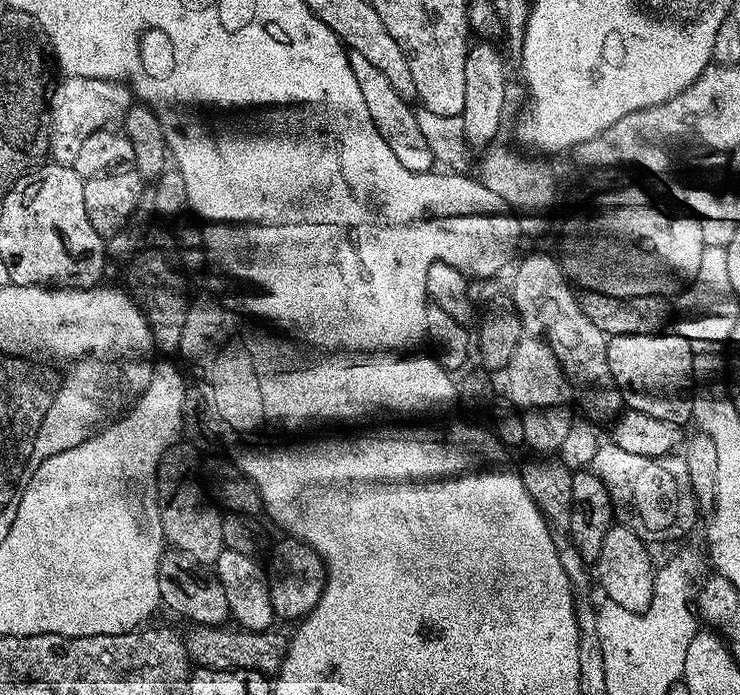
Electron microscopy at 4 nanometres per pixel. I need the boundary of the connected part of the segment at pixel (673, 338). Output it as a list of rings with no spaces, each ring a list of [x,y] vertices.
[[[679,331],[610,336],[606,346],[606,362],[610,362],[610,374],[624,393],[628,408],[650,414],[650,418],[662,418],[662,422],[674,422],[681,426],[692,420],[692,344]]]

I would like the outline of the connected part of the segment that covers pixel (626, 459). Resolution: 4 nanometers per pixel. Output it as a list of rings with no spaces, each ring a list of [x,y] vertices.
[[[604,442],[598,454],[594,454],[590,470],[608,491],[615,519],[635,532],[656,540],[663,536],[676,540],[695,526],[698,505],[690,486],[688,462],[683,455],[646,458],[646,454],[629,454],[622,446]]]

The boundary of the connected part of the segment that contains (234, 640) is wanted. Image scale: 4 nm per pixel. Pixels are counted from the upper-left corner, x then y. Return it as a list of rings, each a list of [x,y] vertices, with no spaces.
[[[197,624],[189,627],[189,632],[183,633],[184,649],[188,651],[188,659],[193,665],[201,668],[217,668],[232,671],[234,668],[254,668],[265,674],[275,674],[280,671],[284,655],[288,653],[287,635],[269,630],[266,632],[249,632],[239,626],[213,626]]]

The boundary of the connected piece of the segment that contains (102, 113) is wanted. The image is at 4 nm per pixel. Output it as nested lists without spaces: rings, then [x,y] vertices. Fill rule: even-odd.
[[[70,76],[61,81],[50,93],[52,125],[48,151],[55,163],[70,166],[80,147],[86,143],[86,138],[90,138],[90,134],[123,121],[134,103],[134,97],[128,85],[115,80],[99,80],[93,76]]]

